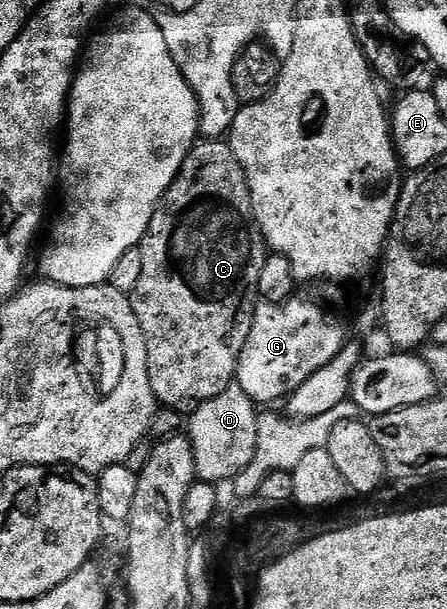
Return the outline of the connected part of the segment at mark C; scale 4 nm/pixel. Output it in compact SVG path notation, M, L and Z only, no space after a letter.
M201 139L194 144L183 167L177 172L176 179L173 180L171 187L157 205L155 215L147 227L139 248L143 251L143 272L131 295L131 300L135 319L139 319L139 327L143 327L143 339L147 339L147 371L150 372L151 391L157 397L158 406L192 411L207 399L215 399L215 395L223 395L223 391L227 391L230 385L234 384L239 355L243 351L243 343L247 343L247 335L251 335L253 312L259 304L257 291L259 274L263 271L263 263L267 256L265 237L261 234L261 229L255 220L245 169L239 163L239 159L235 159L235 151L231 151L228 140Z

